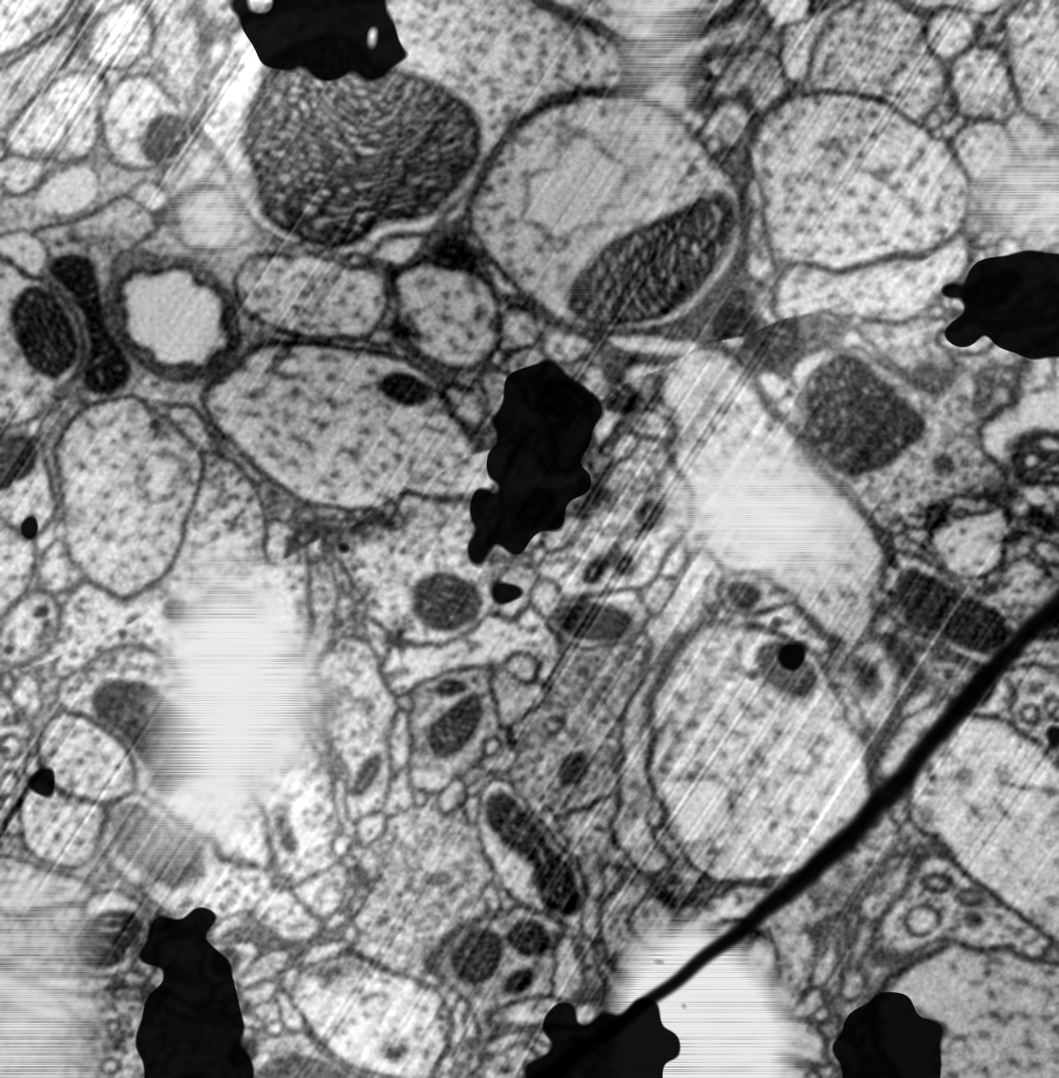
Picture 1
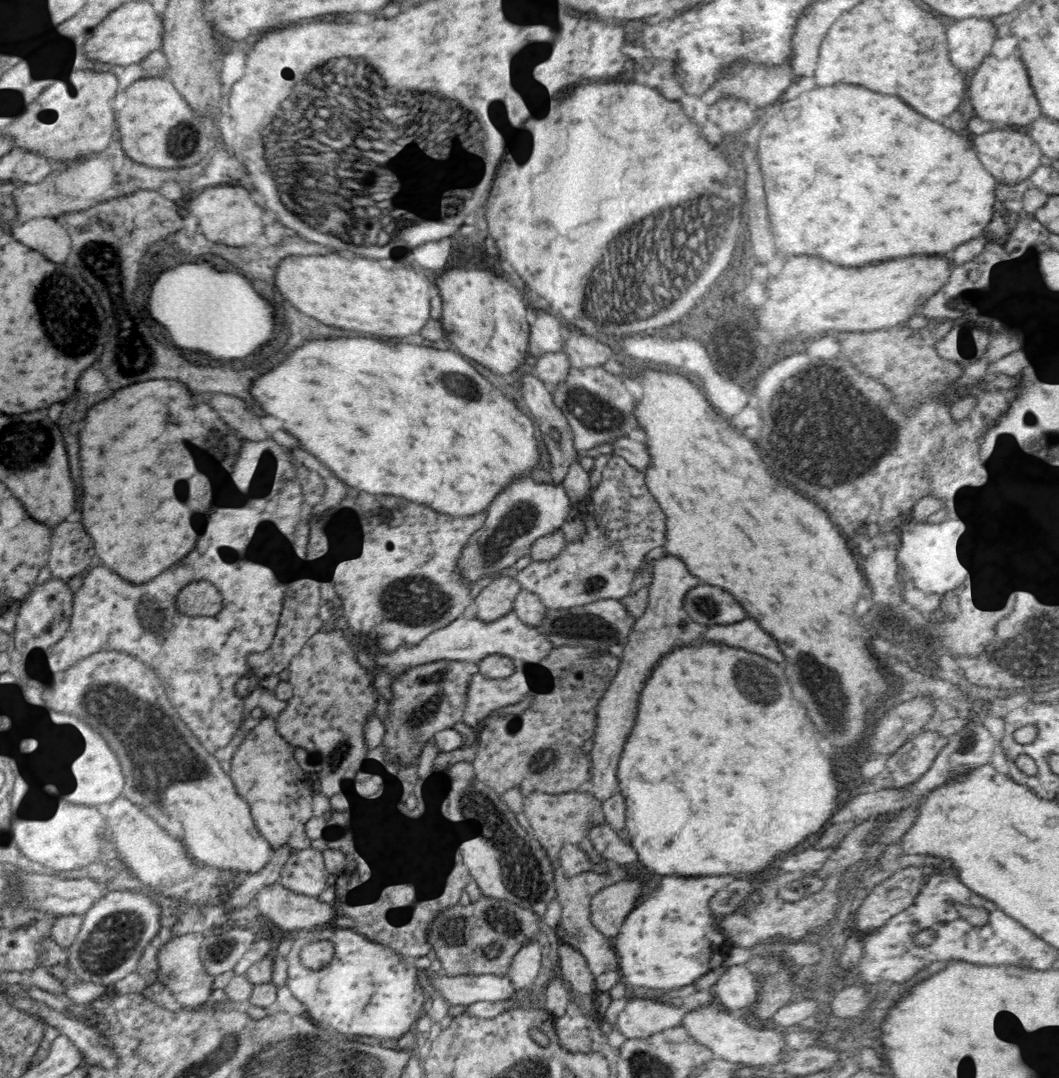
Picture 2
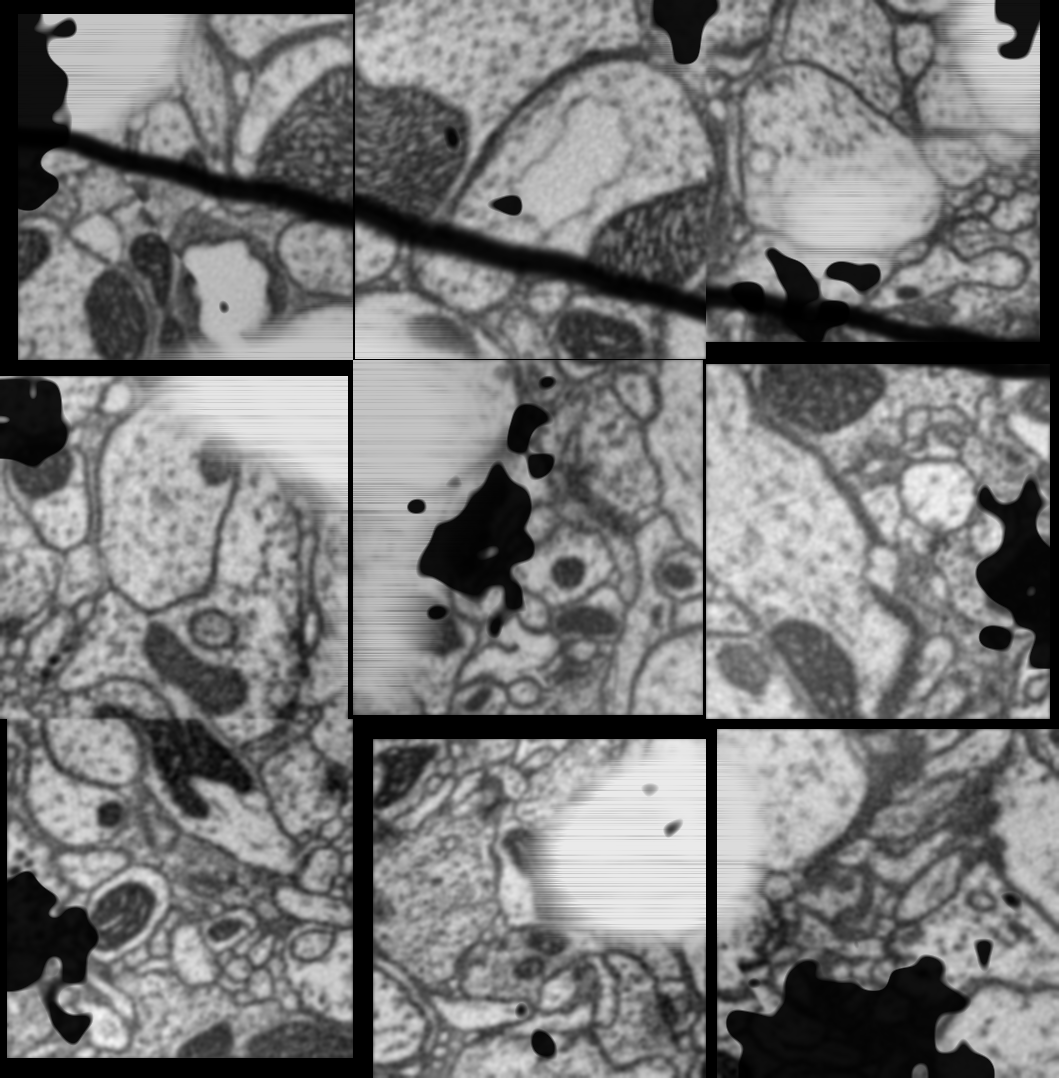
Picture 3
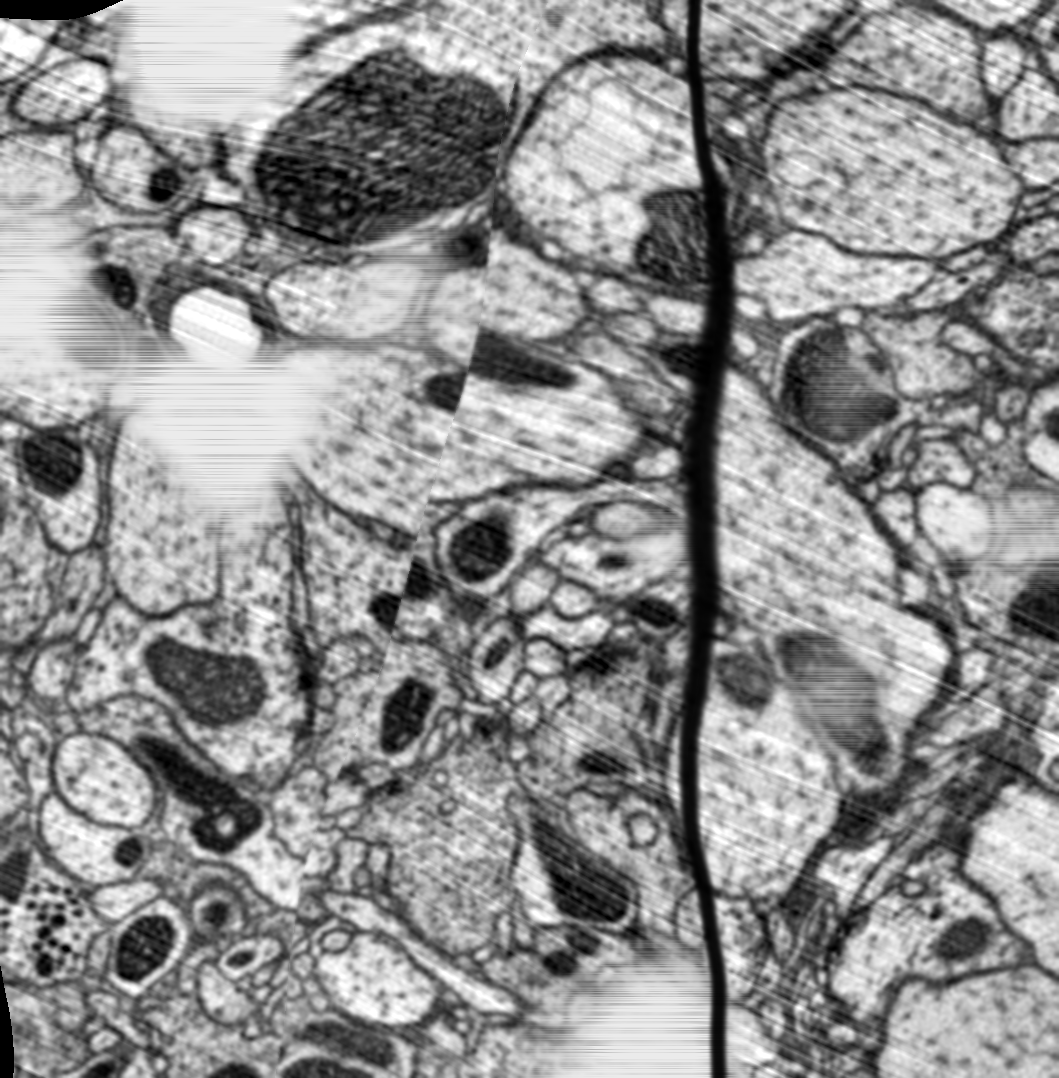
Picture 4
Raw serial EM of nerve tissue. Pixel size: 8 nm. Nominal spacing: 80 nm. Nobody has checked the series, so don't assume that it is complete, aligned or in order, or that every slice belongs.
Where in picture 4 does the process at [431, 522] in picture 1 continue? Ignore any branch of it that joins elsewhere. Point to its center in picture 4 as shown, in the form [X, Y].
[352, 578]

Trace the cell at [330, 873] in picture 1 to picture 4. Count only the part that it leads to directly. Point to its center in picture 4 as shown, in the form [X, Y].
[352, 853]

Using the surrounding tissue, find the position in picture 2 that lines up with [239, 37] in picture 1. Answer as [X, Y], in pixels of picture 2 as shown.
[257, 42]

